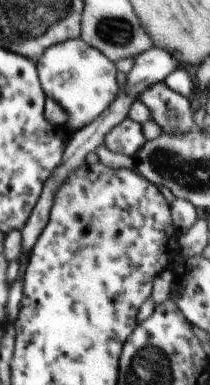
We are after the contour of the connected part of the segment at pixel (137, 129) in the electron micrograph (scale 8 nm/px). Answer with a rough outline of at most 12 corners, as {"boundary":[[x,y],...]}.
{"boundary":[[127,118],[107,134],[111,152],[132,158],[146,141]]}

